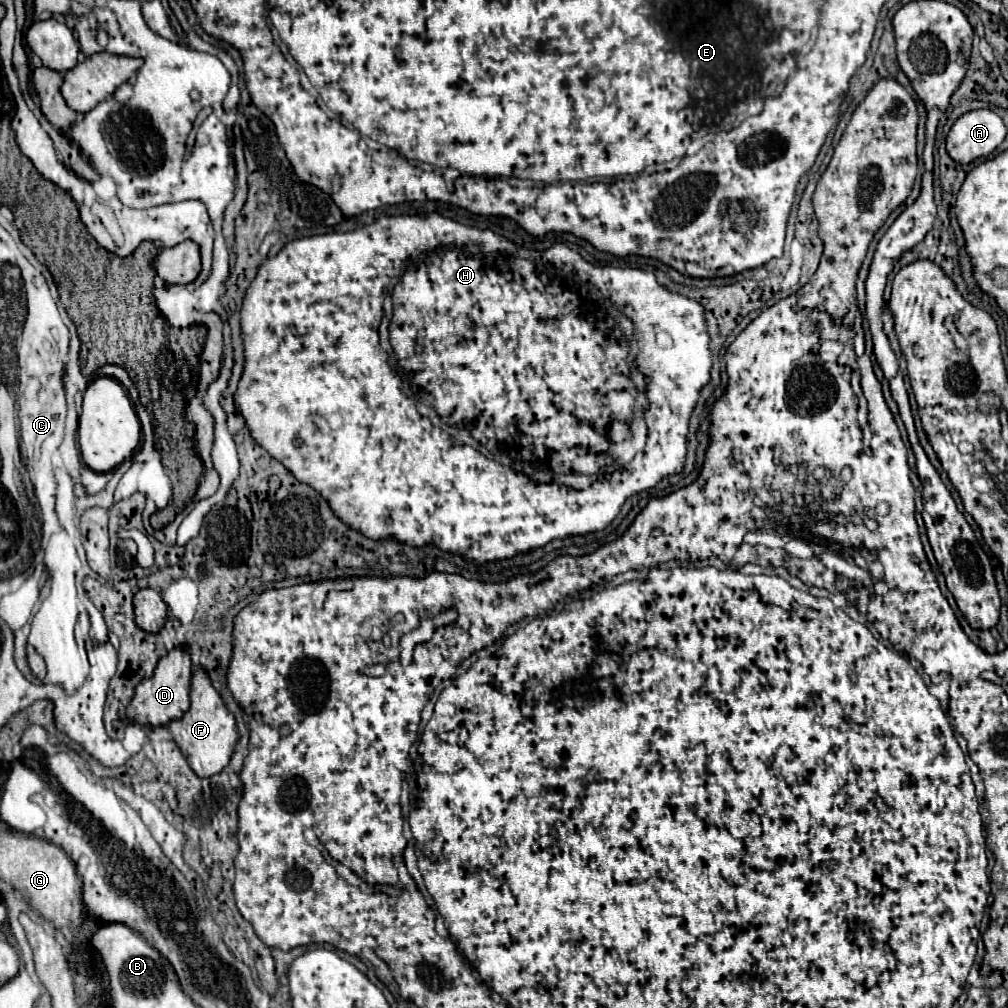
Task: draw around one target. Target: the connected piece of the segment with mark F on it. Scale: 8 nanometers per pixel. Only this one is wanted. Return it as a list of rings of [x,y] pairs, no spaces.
[[[193,667],[193,679],[191,679],[191,707],[183,713],[181,719],[173,719],[167,723],[167,731],[173,735],[175,743],[187,757],[191,769],[199,777],[211,777],[215,773],[221,773],[239,741],[235,717],[231,717],[231,711],[227,705],[223,705],[223,699],[219,697],[219,691],[211,685],[207,671],[203,667]]]

